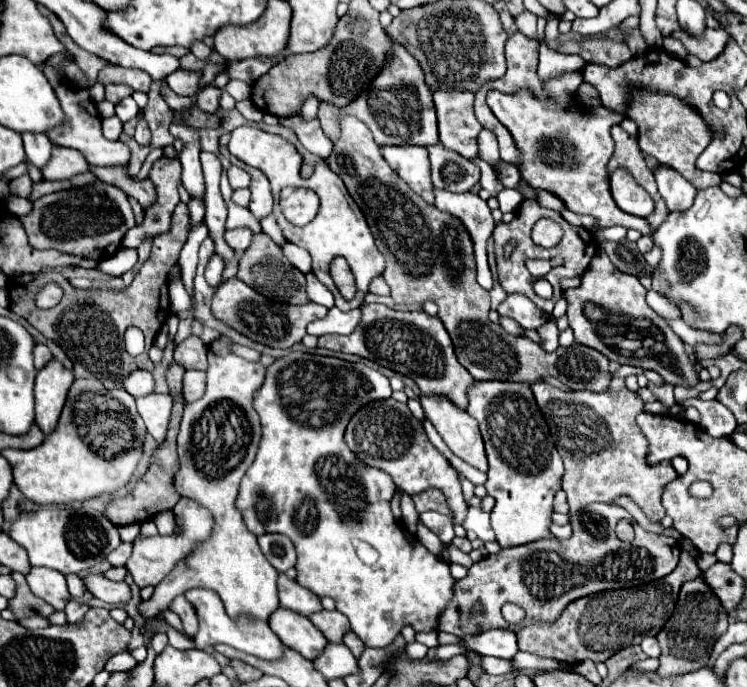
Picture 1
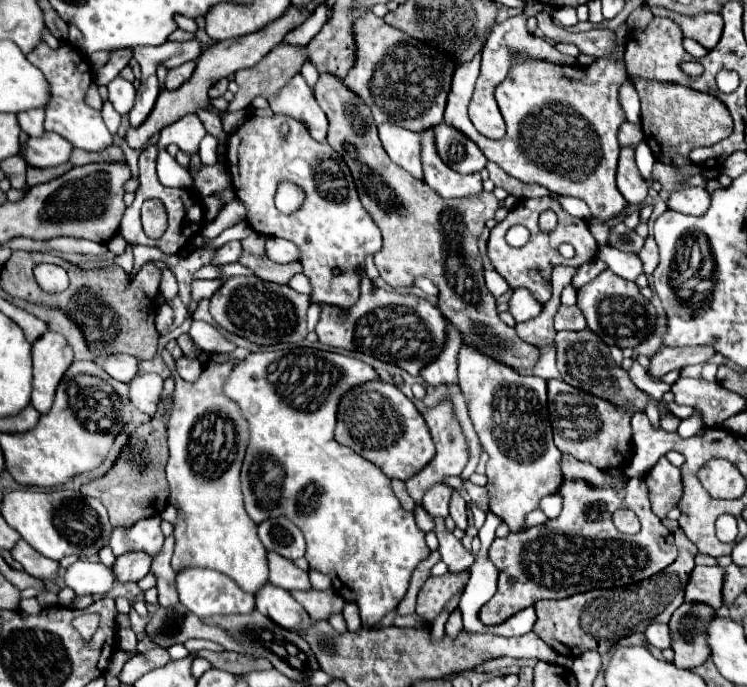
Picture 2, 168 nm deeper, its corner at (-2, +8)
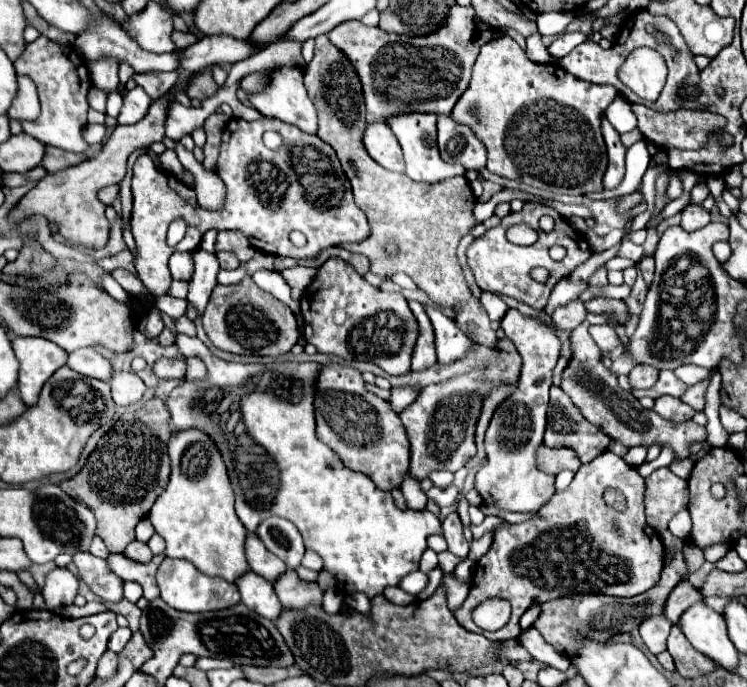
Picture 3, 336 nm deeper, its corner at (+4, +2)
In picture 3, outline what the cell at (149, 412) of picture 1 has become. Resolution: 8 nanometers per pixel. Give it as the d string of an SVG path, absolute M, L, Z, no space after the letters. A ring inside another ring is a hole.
M115 371L109 385L111 385L113 401L119 407L135 405L137 401L141 401L141 397L147 391L143 379L137 373L131 373L131 371Z

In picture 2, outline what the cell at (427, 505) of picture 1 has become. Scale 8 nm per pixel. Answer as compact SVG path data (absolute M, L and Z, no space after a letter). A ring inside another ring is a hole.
M445 399L445 401L441 401L439 405L431 407L431 409L425 409L425 411L423 411L423 419L425 419L429 431L431 431L431 437L433 437L433 443L435 443L437 453L435 453L433 461L427 463L427 467L421 469L421 473L417 473L417 475L413 475L413 479L407 479L407 481L405 481L405 485L407 485L407 489L409 489L409 495L415 499L417 505L421 503L423 493L425 493L429 487L433 487L435 483L443 483L443 477L447 477L447 475L461 475L461 471L465 469L467 459L469 459L467 439L465 439L465 435L463 435L463 431L461 431L461 425L459 425L459 421L457 421L457 417L455 417L455 411L453 411L451 401Z

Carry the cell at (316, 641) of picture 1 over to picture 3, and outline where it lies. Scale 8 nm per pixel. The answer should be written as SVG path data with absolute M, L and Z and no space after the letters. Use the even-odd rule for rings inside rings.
M247 571L243 577L239 577L239 581L235 581L235 585L239 587L241 601L253 613L257 613L269 621L277 621L281 617L283 605L273 589L273 583L269 583L267 579L259 577L253 571Z

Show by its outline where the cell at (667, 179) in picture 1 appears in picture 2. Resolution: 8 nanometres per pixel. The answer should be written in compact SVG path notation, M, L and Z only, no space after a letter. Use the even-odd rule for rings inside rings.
M683 185L677 193L671 193L669 207L685 215L701 217L709 209L709 193L693 185Z

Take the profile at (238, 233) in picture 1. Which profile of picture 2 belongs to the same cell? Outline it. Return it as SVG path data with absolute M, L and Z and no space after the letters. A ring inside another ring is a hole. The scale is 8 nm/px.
M229 241L227 245L223 245L221 249L215 251L211 265L227 265L227 263L235 263L241 255L241 243L239 241Z

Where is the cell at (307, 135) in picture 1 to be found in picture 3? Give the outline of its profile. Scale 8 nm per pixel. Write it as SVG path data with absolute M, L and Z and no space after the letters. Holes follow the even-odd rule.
M277 69L265 91L249 95L251 105L269 117L279 117L297 125L309 135L317 135L317 111L307 97L301 69Z

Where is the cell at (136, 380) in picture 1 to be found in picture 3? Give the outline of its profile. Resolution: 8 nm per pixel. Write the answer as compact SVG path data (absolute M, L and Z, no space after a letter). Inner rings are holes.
M77 349L77 351L73 351L69 355L69 359L67 359L67 365L71 369L75 369L77 373L99 379L99 381L109 381L113 377L111 363L103 355L95 353L93 349Z

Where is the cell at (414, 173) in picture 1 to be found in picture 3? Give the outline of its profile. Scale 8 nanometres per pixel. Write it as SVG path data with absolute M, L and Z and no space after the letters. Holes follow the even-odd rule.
M375 123L367 125L363 133L363 145L367 153L385 169L405 173L405 161L403 161L403 151L401 145L391 133L391 129L385 123Z

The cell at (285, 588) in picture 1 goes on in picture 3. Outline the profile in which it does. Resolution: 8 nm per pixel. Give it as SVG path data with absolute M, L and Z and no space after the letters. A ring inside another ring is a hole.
M255 533L247 535L245 553L247 553L251 571L255 571L261 577L267 577L267 581L271 581L271 583L275 583L287 571L287 565L283 565L283 561L279 557L275 557L271 551L267 551Z

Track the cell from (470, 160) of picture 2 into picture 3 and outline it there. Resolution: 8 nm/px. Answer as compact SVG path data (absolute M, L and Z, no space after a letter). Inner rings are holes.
M437 117L437 141L441 159L447 163L461 163L467 171L485 169L487 151L483 143L471 133L471 129L463 129L463 125L451 121L451 117Z

